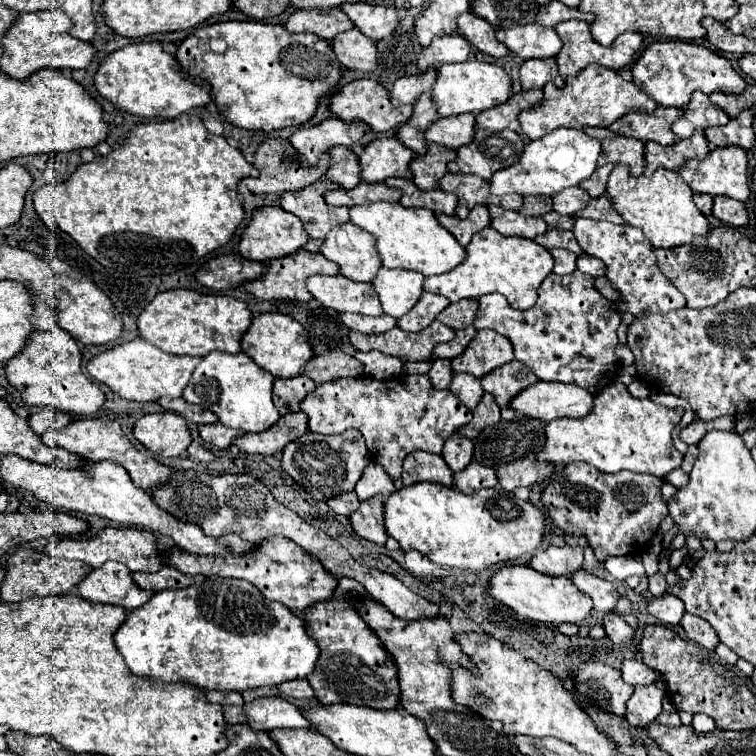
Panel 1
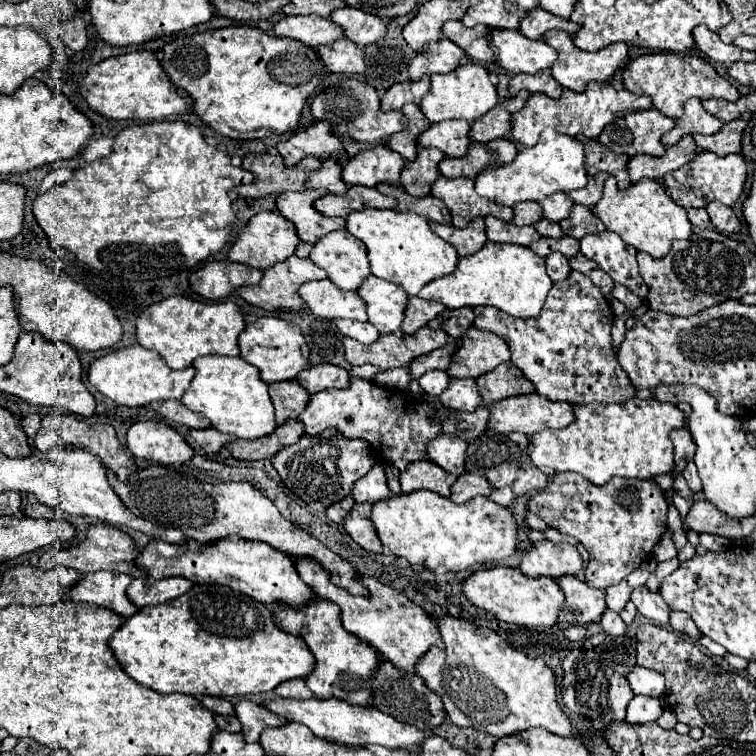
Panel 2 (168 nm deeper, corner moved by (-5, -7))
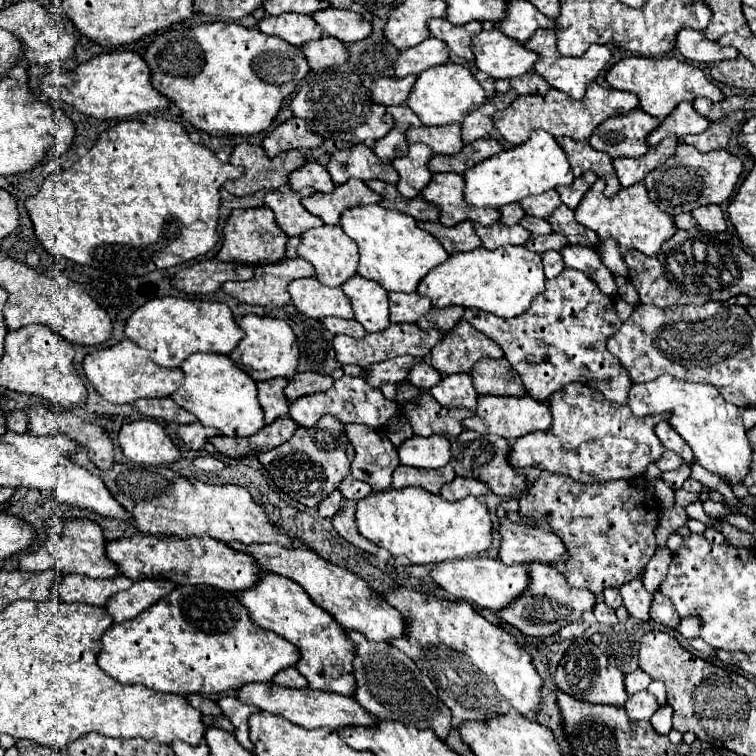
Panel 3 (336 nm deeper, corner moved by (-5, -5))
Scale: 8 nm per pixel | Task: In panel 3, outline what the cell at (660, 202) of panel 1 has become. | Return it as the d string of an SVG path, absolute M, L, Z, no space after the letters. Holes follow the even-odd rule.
M598 179L590 187L590 191L584 195L580 205L576 207L576 221L582 223L584 227L594 229L600 239L614 237L620 243L622 253L630 249L638 249L646 253L648 257L654 257L656 253L660 253L662 243L666 243L676 233L674 217L666 211L660 211L660 207L652 203L652 199L648 197L648 189L642 183L636 183L632 187L622 187L612 197L604 195L604 187L606 187L606 181L602 179Z

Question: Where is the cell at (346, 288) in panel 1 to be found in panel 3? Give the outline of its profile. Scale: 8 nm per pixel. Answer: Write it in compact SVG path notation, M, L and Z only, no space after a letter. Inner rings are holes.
M296 279L288 285L288 293L292 297L292 303L302 311L304 315L312 319L324 319L324 317L342 317L342 319L354 319L352 305L348 297L344 295L342 287L326 287L320 285L320 281L312 279Z

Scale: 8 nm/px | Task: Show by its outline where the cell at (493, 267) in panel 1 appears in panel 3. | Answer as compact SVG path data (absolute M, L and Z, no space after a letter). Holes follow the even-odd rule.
M520 245L488 251L478 247L468 253L454 253L444 265L430 271L418 285L418 295L428 297L436 307L478 307L498 317L518 317L528 311L534 297L544 293L542 257Z

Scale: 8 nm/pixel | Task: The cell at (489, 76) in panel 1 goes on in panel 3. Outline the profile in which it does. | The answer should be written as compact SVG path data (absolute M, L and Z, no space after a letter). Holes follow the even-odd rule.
M446 63L430 67L418 75L414 89L406 101L408 107L420 117L424 125L444 125L444 123L462 123L472 107L480 107L486 101L482 85L476 81L472 71L464 65Z

